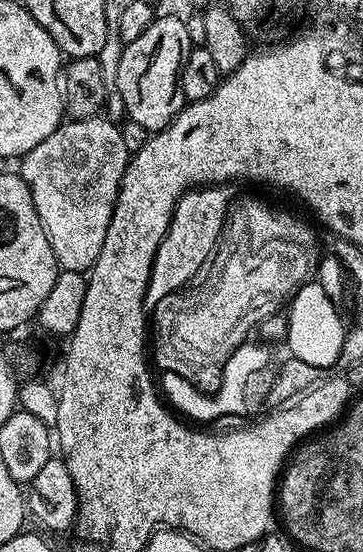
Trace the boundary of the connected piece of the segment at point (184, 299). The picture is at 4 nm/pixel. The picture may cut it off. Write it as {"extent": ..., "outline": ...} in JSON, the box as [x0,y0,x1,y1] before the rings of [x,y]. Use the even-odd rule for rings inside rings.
{"extent":[149,196,321,394],"outline":[[[236,196],[232,200],[229,211],[227,212],[227,222],[223,225],[223,233],[219,237],[219,244],[215,247],[215,252],[211,254],[211,260],[205,266],[205,272],[194,283],[187,286],[186,289],[181,289],[179,292],[169,295],[165,299],[154,302],[155,317],[150,318],[149,333],[153,338],[153,349],[155,345],[155,357],[153,353],[153,361],[160,365],[160,370],[176,372],[177,375],[185,380],[188,380],[193,387],[205,394],[214,393],[215,389],[221,383],[222,369],[225,367],[226,361],[239,345],[246,342],[251,332],[255,333],[260,328],[260,325],[267,317],[278,314],[290,302],[291,298],[302,285],[309,281],[313,270],[316,268],[317,258],[320,256],[321,250],[315,246],[315,233],[298,217],[295,213],[290,213],[287,209],[278,209],[275,205],[270,205],[267,201],[262,201],[259,197],[239,197]]]}

